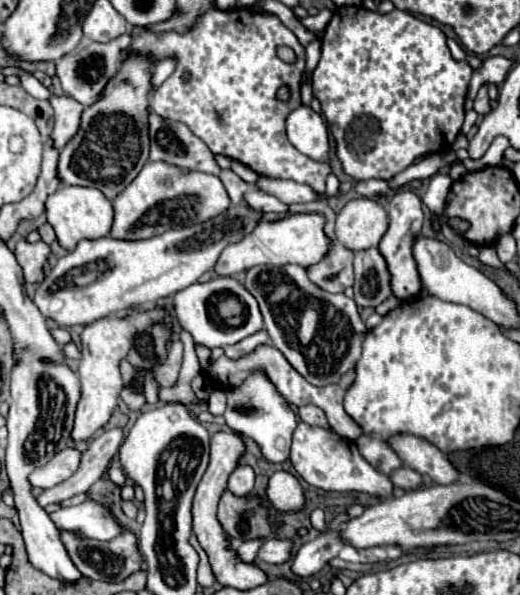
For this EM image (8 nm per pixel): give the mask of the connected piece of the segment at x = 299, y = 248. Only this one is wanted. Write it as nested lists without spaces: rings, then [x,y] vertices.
[[[287,214],[281,220],[267,222],[261,220],[251,234],[247,234],[239,244],[229,244],[217,264],[215,272],[221,276],[231,276],[245,272],[257,264],[273,264],[273,266],[285,266],[285,264],[297,264],[301,268],[309,268],[311,264],[319,264],[323,256],[331,250],[331,238],[325,232],[325,216],[323,214]]]

